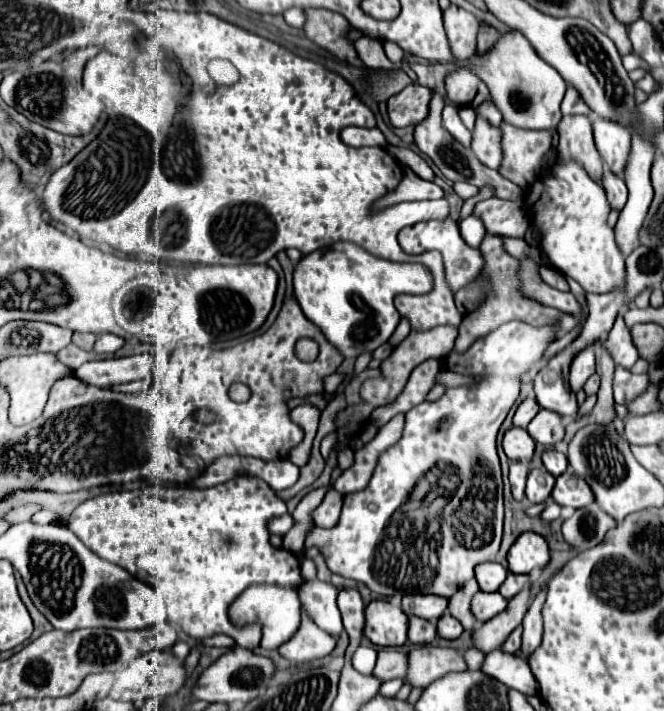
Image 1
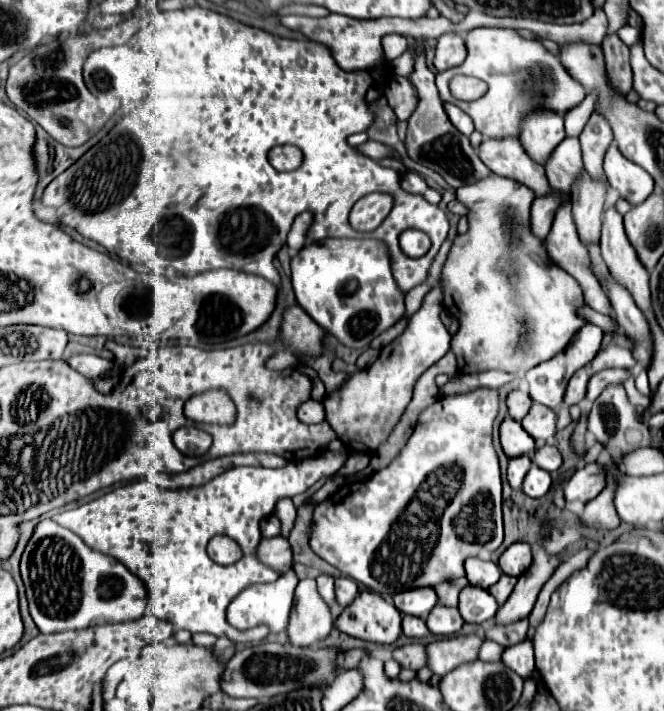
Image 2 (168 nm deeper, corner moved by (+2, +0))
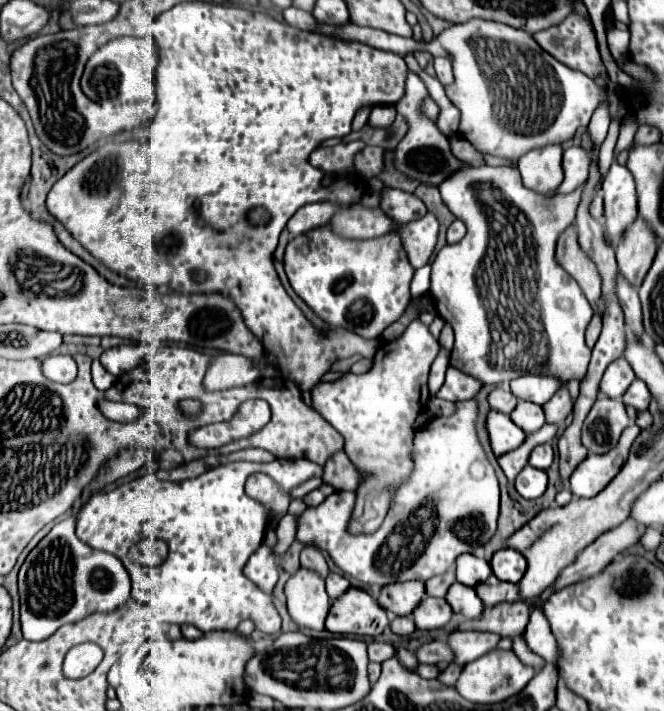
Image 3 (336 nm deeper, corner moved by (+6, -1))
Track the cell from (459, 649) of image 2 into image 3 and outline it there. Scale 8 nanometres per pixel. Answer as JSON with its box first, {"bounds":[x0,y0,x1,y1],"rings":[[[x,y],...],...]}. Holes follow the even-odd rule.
{"bounds":[448,630,500,666],"rings":[[[472,630],[470,632],[454,632],[448,638],[448,644],[456,654],[454,662],[460,666],[494,650],[498,642],[500,642],[500,636],[494,632],[472,632]]]}

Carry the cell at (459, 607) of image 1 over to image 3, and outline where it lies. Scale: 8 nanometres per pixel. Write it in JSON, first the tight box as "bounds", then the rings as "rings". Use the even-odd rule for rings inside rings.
{"bounds":[426,570,456,598],"rings":[[[448,570],[448,572],[442,574],[442,576],[434,576],[434,578],[430,578],[430,580],[426,582],[426,594],[428,594],[428,596],[434,596],[434,598],[444,598],[446,592],[448,592],[448,588],[450,588],[450,584],[452,584],[454,580],[456,580],[456,578],[454,578],[454,570]]]}

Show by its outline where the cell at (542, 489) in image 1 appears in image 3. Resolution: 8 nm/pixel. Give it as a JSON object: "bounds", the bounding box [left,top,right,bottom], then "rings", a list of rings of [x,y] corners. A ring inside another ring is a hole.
{"bounds":[516,464,546,500],"rings":[[[530,464],[524,466],[524,470],[516,476],[516,490],[520,496],[528,498],[528,500],[534,500],[534,498],[540,498],[546,490],[546,472],[544,470],[538,470],[538,468],[532,468]]]}

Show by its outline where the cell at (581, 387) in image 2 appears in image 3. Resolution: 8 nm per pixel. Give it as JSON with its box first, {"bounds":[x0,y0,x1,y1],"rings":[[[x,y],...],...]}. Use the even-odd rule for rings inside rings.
{"bounds":[542,388,572,424],"rings":[[[560,388],[542,408],[544,408],[544,416],[548,424],[564,422],[566,416],[572,412],[572,400],[568,394],[568,388]]]}

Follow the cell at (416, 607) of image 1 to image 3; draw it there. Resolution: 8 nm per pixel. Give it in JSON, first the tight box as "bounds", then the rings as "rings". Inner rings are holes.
{"bounds":[378,580,426,616],"rings":[[[418,580],[396,582],[396,584],[388,584],[380,590],[378,604],[384,610],[392,612],[394,616],[408,616],[422,602],[424,596],[426,596],[426,592],[424,592],[422,582],[418,582]]]}

